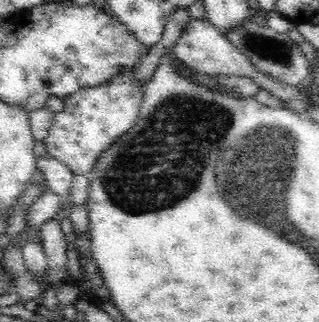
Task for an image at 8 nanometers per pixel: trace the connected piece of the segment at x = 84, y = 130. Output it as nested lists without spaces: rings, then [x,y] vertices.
[[[138,67],[132,72],[118,73],[108,83],[82,87],[78,92],[64,97],[64,109],[54,113],[54,124],[44,139],[47,153],[66,164],[74,174],[90,173],[99,155],[134,125],[140,107],[138,103],[142,103],[148,83],[139,81],[135,71]]]

